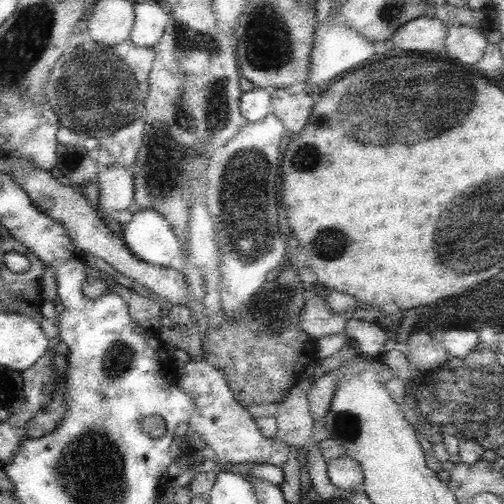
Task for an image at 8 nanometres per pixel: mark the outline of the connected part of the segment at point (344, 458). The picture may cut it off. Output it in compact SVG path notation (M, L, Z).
M344 454L328 463L327 475L341 491L356 492L359 486L365 484L361 464L350 458L350 455Z

